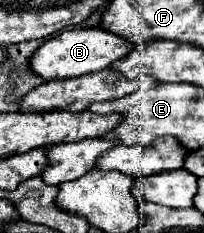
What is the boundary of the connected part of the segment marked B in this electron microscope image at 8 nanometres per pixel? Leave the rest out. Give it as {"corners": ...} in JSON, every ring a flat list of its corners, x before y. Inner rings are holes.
{"corners":[[93,27,93,29,71,29,71,31,63,31,61,35,45,41,31,55,29,69,35,75,45,77,45,81,71,79,71,77,77,77,77,75,85,75,85,73,93,73,93,71,101,71,101,69,109,67,113,61,121,59,133,47,135,45,131,41,125,41,123,37,117,37,117,35,113,35,109,31,103,31,99,27]]}

